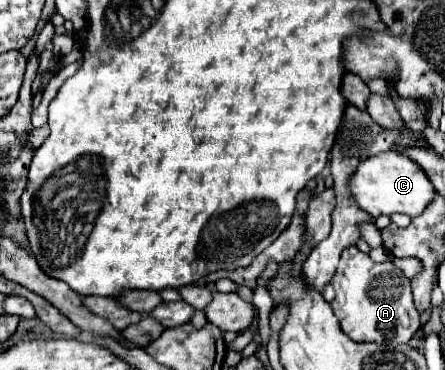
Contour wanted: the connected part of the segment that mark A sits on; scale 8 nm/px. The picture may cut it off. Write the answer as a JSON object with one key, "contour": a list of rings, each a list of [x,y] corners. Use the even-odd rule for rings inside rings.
{"contour":[[[347,247],[341,253],[339,269],[331,281],[337,291],[333,301],[333,313],[341,323],[341,329],[353,341],[371,341],[371,343],[391,343],[401,345],[419,331],[421,321],[413,305],[411,281],[395,267],[393,261],[375,263],[367,253],[361,253],[357,247]]]}

